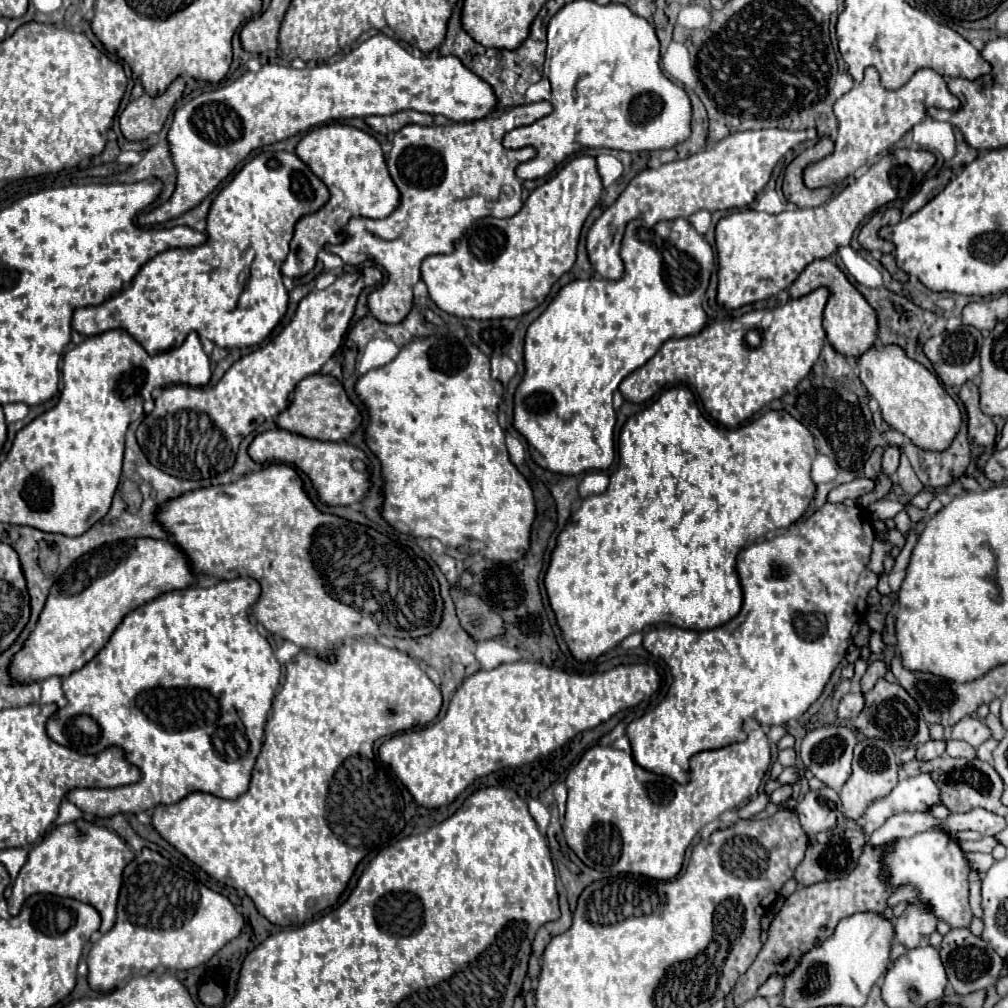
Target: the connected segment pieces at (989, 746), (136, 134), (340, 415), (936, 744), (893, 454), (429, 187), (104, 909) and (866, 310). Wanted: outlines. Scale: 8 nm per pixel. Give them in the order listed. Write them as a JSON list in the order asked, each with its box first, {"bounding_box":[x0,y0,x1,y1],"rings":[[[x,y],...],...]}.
[{"bounding_box":[977,738,997,762],"rings":[[[993,738],[985,740],[985,742],[977,748],[977,758],[979,758],[979,760],[987,760],[987,762],[991,762],[991,752],[993,752],[995,746],[997,746],[997,740],[993,740]]]},{"bounding_box":[119,78,185,142],"rings":[[[177,78],[161,96],[151,98],[149,94],[143,94],[141,98],[131,100],[119,116],[123,136],[127,140],[141,142],[147,136],[157,134],[163,128],[175,102],[181,98],[183,88],[185,88],[185,80]]]},{"bounding_box":[277,374,359,440],"rings":[[[311,374],[303,378],[291,398],[287,410],[283,410],[277,420],[277,428],[301,434],[305,438],[315,438],[315,440],[349,440],[351,432],[359,426],[359,410],[353,406],[341,386],[341,382],[333,376],[323,376],[323,374]]]},{"bounding_box":[915,740,945,760],"rings":[[[929,740],[929,742],[921,744],[921,746],[917,746],[915,752],[917,752],[915,754],[917,760],[933,760],[933,758],[937,758],[937,756],[941,756],[945,752],[945,742]]]},{"bounding_box":[881,446,901,478],"rings":[[[889,446],[889,448],[885,448],[881,470],[883,470],[889,478],[897,472],[897,466],[899,466],[899,452],[901,452],[901,450],[899,450],[897,446]]]},{"bounding_box":[323,102,551,324],"rings":[[[535,102],[535,104],[523,104],[515,106],[511,110],[505,110],[499,116],[487,116],[475,122],[463,122],[455,126],[419,126],[419,124],[407,124],[393,136],[393,148],[387,156],[387,168],[395,182],[395,186],[401,190],[401,202],[395,208],[393,214],[389,214],[383,220],[369,220],[369,218],[351,218],[347,226],[341,230],[345,236],[341,244],[325,244],[323,250],[333,252],[341,256],[343,262],[359,266],[367,260],[377,262],[385,268],[387,280],[379,288],[375,288],[369,296],[369,310],[371,314],[385,324],[397,324],[401,322],[411,306],[413,306],[413,286],[419,282],[419,266],[423,258],[431,254],[451,254],[455,250],[455,242],[465,234],[465,230],[479,218],[495,216],[495,218],[509,218],[515,216],[521,206],[521,180],[515,176],[515,168],[521,162],[531,160],[537,152],[535,148],[519,148],[519,150],[505,150],[501,140],[507,132],[513,128],[533,124],[535,120],[551,114],[549,102]]]},{"bounding_box":[7,818,133,934],"rings":[[[85,818],[61,824],[47,838],[31,848],[29,858],[13,884],[11,898],[7,900],[9,914],[17,916],[23,902],[39,892],[67,896],[97,908],[97,912],[101,914],[99,932],[105,934],[115,924],[115,906],[121,888],[121,874],[131,860],[133,852],[127,848],[125,840],[119,838],[115,832],[107,830],[105,826],[97,826],[93,822],[87,822]]]},{"bounding_box":[789,260,877,358],"rings":[[[831,260],[811,262],[799,274],[799,278],[791,284],[789,298],[801,298],[819,286],[825,286],[831,292],[829,304],[824,309],[822,323],[825,334],[827,334],[827,340],[833,344],[833,348],[837,348],[837,352],[857,358],[861,352],[869,350],[877,338],[877,316],[875,316],[873,308],[867,304],[867,300],[861,296],[861,292],[847,280],[847,276],[839,270],[839,266]]]}]

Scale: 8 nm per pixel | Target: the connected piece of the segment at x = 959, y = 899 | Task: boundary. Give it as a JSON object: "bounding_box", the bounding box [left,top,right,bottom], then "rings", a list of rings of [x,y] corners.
{"bounding_box":[883,830,973,928],"rings":[[[927,830],[911,838],[895,840],[883,856],[883,874],[891,886],[913,886],[917,890],[915,904],[925,904],[937,920],[947,922],[951,928],[969,926],[973,914],[969,908],[969,862],[959,848],[959,842],[941,832]]]}

